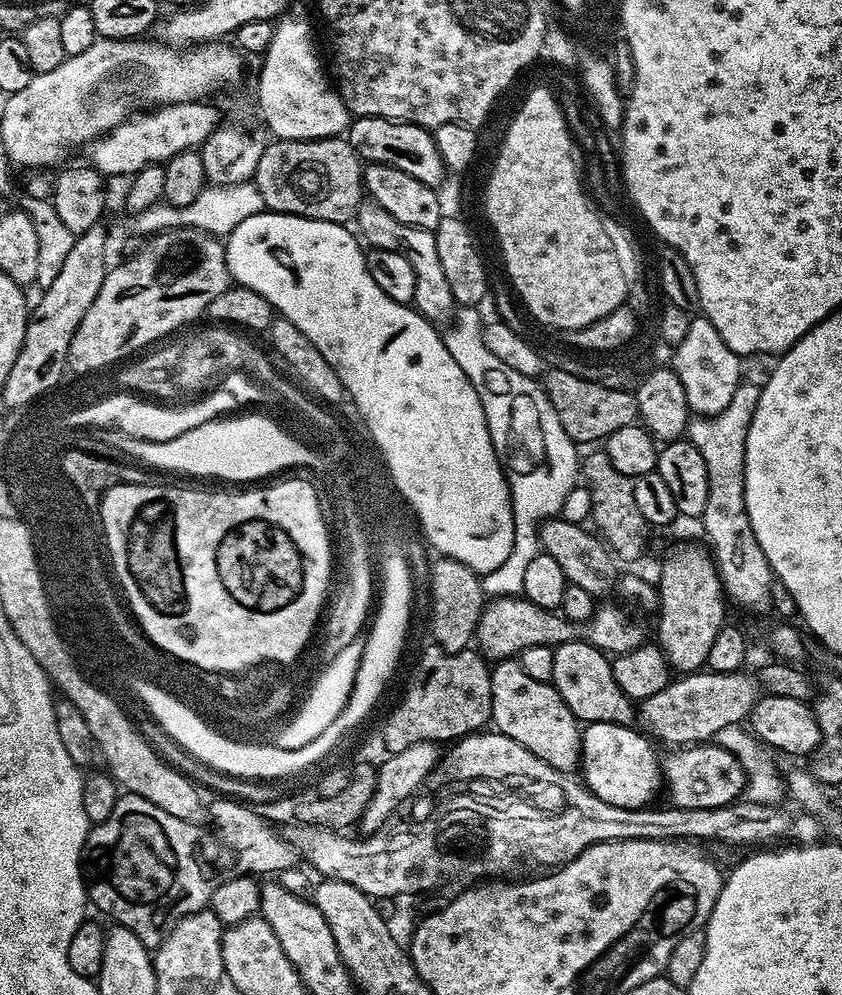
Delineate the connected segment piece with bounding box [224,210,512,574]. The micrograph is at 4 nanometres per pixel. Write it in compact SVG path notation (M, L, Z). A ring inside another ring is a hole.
M267 210L259 212L250 218L246 218L246 222L238 222L238 226L234 226L234 230L224 240L228 275L239 287L262 292L267 300L272 301L273 309L278 310L283 319L294 322L294 326L298 326L298 330L302 330L302 334L306 334L306 338L310 338L310 342L314 342L314 346L318 346L322 358L326 358L326 362L330 362L330 366L342 382L347 399L349 401L352 399L353 406L360 411L363 427L372 425L372 431L370 432L380 440L384 452L388 452L390 470L396 472L398 487L404 488L408 500L412 500L412 504L416 504L416 509L420 509L420 516L425 521L427 537L431 547L440 556L454 558L458 562L470 566L470 570L474 570L478 574L498 570L498 566L502 566L504 557L510 551L512 495L507 492L506 468L492 445L490 430L486 426L486 414L482 410L482 402L478 398L474 386L466 378L466 374L462 374L462 366L458 366L458 362L454 362L454 358L450 358L450 350L446 350L443 335L438 331L437 325L433 324L431 320L427 320L425 316L421 316L415 307L394 302L394 298L388 297L378 287L378 282L374 282L374 278L370 278L365 249L362 247L361 241L355 235L352 237L347 232L348 230L345 225L326 222L325 220L311 220L305 216L291 216L285 212L270 212Z

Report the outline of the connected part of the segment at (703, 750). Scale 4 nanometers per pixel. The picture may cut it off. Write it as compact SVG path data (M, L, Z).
M705 742L695 746L680 746L675 750L669 752L672 753L670 753L668 757L665 755L662 760L662 784L666 789L666 796L668 792L667 803L671 805L671 807L689 808L690 810L698 810L699 808L721 808L722 806L726 806L727 804L737 803L737 801L739 801L741 797L745 795L746 781L744 778L744 771L742 770L742 766L738 762L738 758L734 758L734 754L730 754L730 750L726 750L725 748L720 747L720 745L715 742Z

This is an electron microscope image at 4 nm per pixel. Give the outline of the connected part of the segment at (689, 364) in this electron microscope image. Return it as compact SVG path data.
M703 314L692 316L690 330L686 330L686 338L675 345L673 352L676 353L670 360L670 366L678 374L678 382L682 382L682 390L686 390L689 409L700 418L726 410L730 398L734 398L734 390L738 390L742 383L742 360L734 350L730 350L730 346L726 346L726 342L722 342L722 334L714 330L712 323Z

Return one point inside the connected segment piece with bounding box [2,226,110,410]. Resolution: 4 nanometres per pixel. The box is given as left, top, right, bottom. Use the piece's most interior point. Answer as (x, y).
(52, 321)

